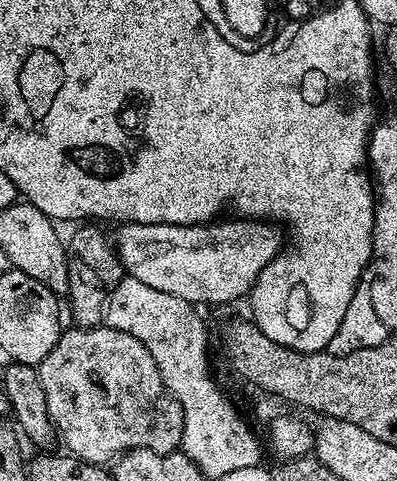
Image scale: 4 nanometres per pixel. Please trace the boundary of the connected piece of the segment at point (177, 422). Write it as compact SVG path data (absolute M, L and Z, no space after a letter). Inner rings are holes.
M99 325L63 330L52 353L38 364L48 417L69 454L86 463L106 465L123 451L152 449L172 453L182 446L184 413L166 388L152 353L114 327Z

